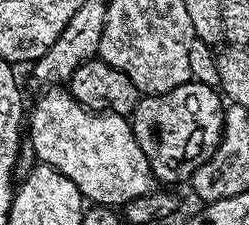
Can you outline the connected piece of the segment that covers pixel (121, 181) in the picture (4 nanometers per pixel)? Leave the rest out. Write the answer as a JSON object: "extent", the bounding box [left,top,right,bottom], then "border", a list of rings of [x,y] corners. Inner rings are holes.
{"extent":[29,87,156,207],"border":[[[51,87],[47,94],[29,109],[29,148],[36,162],[61,171],[79,189],[88,202],[122,207],[129,199],[151,192],[156,184],[149,159],[137,143],[130,120],[116,113],[95,113],[71,98],[63,87]]]}

